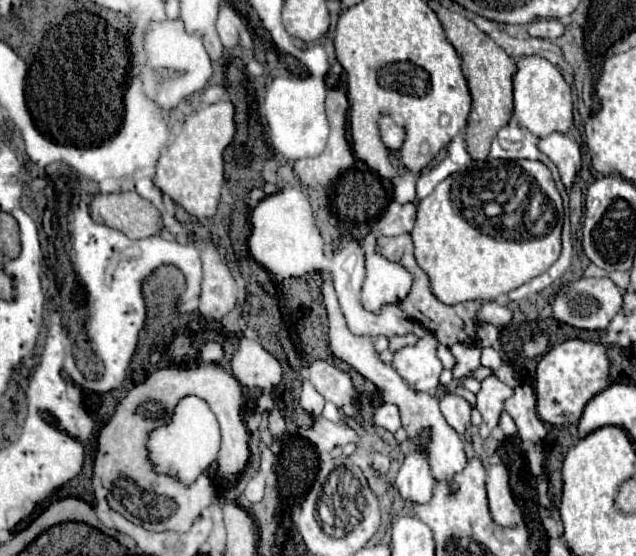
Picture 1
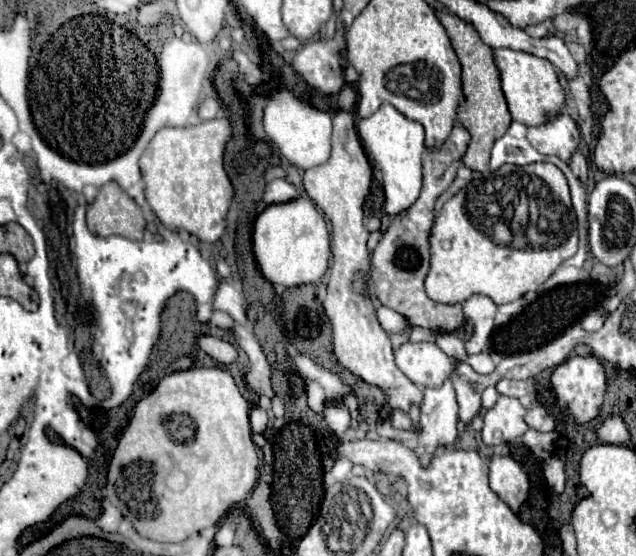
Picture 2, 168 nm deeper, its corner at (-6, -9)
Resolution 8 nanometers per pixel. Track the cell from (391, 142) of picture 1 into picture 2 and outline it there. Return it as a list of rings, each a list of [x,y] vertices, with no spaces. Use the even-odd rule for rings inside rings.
[[[384,103],[372,117],[358,121],[358,135],[368,153],[374,157],[374,165],[382,171],[386,203],[384,209],[390,217],[406,211],[416,203],[422,189],[422,153],[424,153],[424,129],[420,123],[406,119],[392,105]]]

